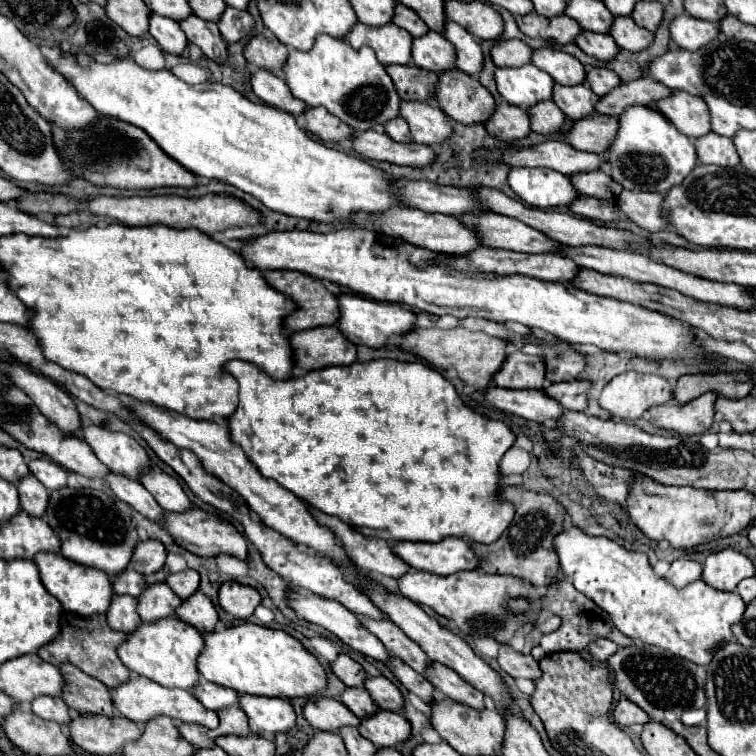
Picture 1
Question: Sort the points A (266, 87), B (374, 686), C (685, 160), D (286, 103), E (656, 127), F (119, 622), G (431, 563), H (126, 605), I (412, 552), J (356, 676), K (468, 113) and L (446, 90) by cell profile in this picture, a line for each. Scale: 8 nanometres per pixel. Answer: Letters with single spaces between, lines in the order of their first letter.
A D
B
C E
F H
G I
J
K L

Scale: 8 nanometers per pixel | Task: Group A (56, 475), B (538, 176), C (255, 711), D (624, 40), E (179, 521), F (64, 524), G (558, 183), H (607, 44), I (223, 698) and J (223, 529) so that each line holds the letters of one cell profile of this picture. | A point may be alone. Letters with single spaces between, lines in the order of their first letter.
A
B G
C
D
E J
F
H
I

